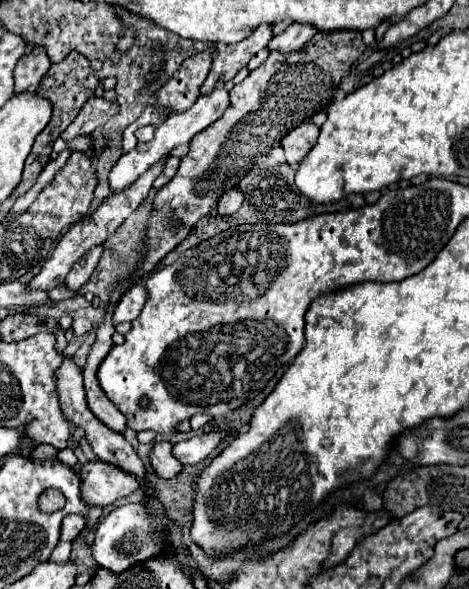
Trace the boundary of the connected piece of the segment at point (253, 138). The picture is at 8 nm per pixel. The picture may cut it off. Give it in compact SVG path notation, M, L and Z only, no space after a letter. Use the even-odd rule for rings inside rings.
M343 30L343 32L317 32L307 44L303 50L295 50L295 52L289 52L289 54L281 54L281 52L271 52L267 62L261 64L257 70L253 70L241 84L235 84L231 90L229 90L229 108L227 112L215 122L211 124L211 128L205 128L203 132L199 132L199 136L195 136L195 140L191 142L191 148L189 148L189 154L185 158L181 158L181 164L179 164L179 170L175 174L175 178L163 188L157 192L157 198L155 198L155 211L157 214L151 217L149 226L147 229L147 247L143 254L142 266L140 270L134 274L131 274L129 278L121 280L113 290L113 298L111 298L111 304L107 306L107 314L103 318L103 322L99 324L99 330L97 330L97 340L89 352L89 358L87 358L87 364L83 368L83 378L85 378L85 392L87 392L87 404L89 404L89 410L107 426L111 428L113 432L119 432L123 434L125 432L125 416L115 408L115 404L111 404L111 400L107 400L107 396L103 396L103 390L99 388L97 380L95 380L95 368L101 364L101 360L107 356L107 352L111 350L113 342L111 342L111 334L115 332L113 324L111 324L111 312L113 312L113 306L117 304L117 300L121 298L121 294L130 288L141 274L148 273L149 270L153 270L167 252L171 252L179 242L183 242L189 235L189 230L195 226L195 222L203 216L207 216L213 208L217 208L219 204L219 198L229 192L231 188L239 186L241 178L253 168L253 164L257 162L257 158L269 154L269 150L279 144L295 126L299 126L301 122L309 120L313 114L317 112L323 112L331 106L333 102L333 94L335 94L335 88L341 84L343 76L351 70L351 64L365 52L365 44L361 40L361 32L355 32L355 30Z

